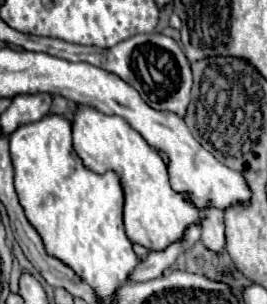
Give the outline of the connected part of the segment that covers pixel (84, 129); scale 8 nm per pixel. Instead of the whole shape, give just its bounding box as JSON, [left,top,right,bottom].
[71,106,199,252]

